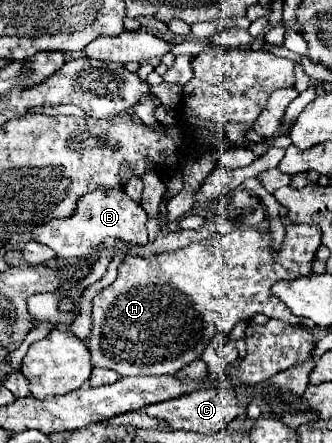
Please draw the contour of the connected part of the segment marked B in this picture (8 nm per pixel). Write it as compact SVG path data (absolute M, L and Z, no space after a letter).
M109 188L109 190L93 190L77 200L77 210L69 218L55 218L45 224L33 228L33 240L49 246L55 250L57 258L71 260L71 258L85 258L97 252L97 246L103 244L107 238L129 240L129 242L147 242L147 212L141 208L139 202L131 200L123 188Z

